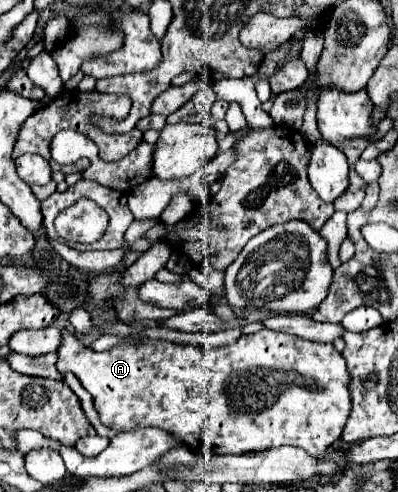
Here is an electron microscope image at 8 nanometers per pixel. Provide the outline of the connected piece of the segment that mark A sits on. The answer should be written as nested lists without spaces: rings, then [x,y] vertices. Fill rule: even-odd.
[[[263,328],[257,334],[241,336],[235,344],[221,348],[137,338],[105,352],[95,352],[83,346],[75,334],[67,330],[61,330],[61,334],[63,344],[57,350],[57,368],[63,374],[73,372],[93,396],[101,422],[121,432],[153,426],[171,432],[191,450],[203,448],[215,454],[261,452],[287,444],[303,448],[311,456],[325,456],[327,448],[339,440],[351,412],[351,398],[345,386],[349,382],[349,372],[345,358],[333,348],[333,344],[309,342],[299,336],[287,336],[285,332]]]

